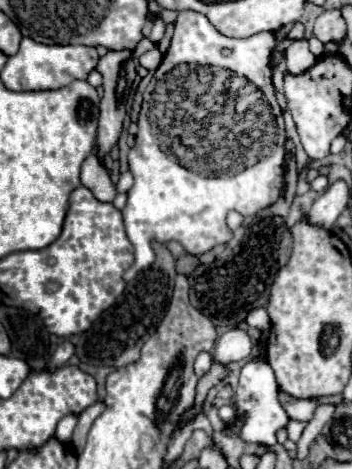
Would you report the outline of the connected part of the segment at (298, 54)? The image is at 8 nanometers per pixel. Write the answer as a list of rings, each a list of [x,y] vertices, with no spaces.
[[[294,40],[290,44],[290,48],[286,50],[286,62],[288,62],[288,70],[292,74],[300,74],[316,62],[316,56],[308,50],[306,40]]]

